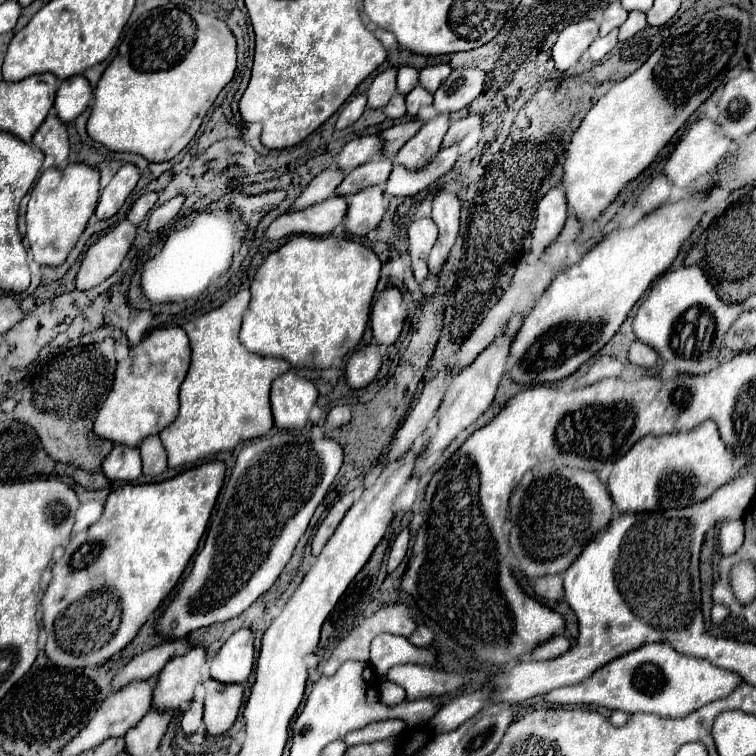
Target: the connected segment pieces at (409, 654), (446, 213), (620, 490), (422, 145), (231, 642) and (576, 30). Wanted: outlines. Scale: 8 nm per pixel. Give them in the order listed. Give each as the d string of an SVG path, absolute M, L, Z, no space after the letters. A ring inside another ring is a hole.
M382 634L372 640L370 664L380 678L384 678L392 666L408 662L432 666L436 662L436 652L432 648L416 648L404 636L394 634Z
M440 190L434 200L432 200L432 220L436 222L440 236L436 246L432 248L430 260L428 260L428 268L430 272L438 272L446 258L450 248L456 242L458 236L458 222L460 222L460 200L454 192L448 190Z
M706 420L692 430L638 440L626 456L616 460L608 478L608 490L618 512L686 508L694 502L708 500L722 484L740 476L748 468L748 462L736 464L736 456L720 438L716 422Z
M438 114L432 120L424 122L410 142L402 146L396 156L396 162L406 168L422 168L422 164L430 162L442 144L444 134L448 132L448 114Z
M242 628L238 632L234 632L224 642L220 652L212 658L210 676L222 684L244 684L252 672L252 664L254 664L254 632L250 628Z
M582 20L578 24L570 24L568 28L564 28L558 36L558 42L552 48L556 68L560 72L572 68L596 38L598 24L594 20Z

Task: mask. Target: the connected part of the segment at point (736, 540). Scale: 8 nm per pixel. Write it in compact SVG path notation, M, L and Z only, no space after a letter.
M726 524L720 528L718 534L718 552L724 554L734 554L742 546L742 528L728 528Z

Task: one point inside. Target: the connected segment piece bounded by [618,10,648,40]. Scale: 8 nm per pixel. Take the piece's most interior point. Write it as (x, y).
(636, 21)

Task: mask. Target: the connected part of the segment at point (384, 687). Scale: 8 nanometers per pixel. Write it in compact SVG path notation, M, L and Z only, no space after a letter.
M390 681L380 684L379 694L381 701L388 706L399 704L406 698L404 689Z

